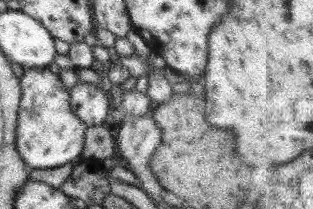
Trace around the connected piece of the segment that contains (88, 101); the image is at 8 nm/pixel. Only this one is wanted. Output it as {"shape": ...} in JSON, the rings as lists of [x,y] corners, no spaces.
{"shape":[[[77,82],[69,90],[70,110],[87,127],[104,125],[110,99],[102,89]]]}

